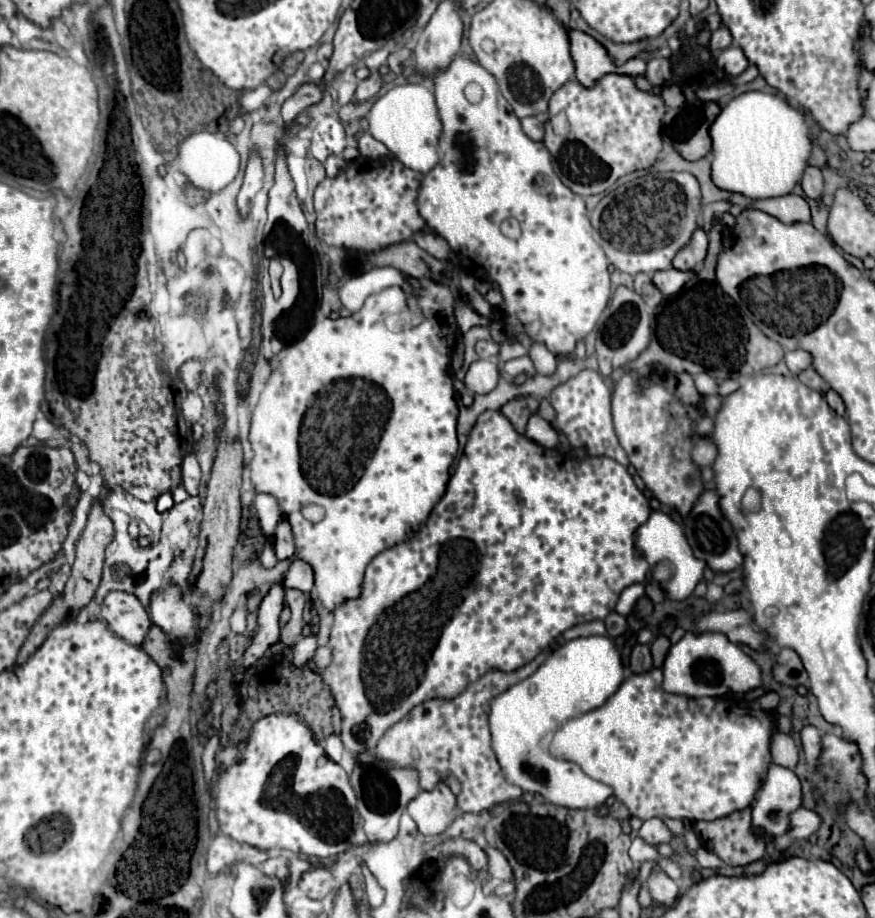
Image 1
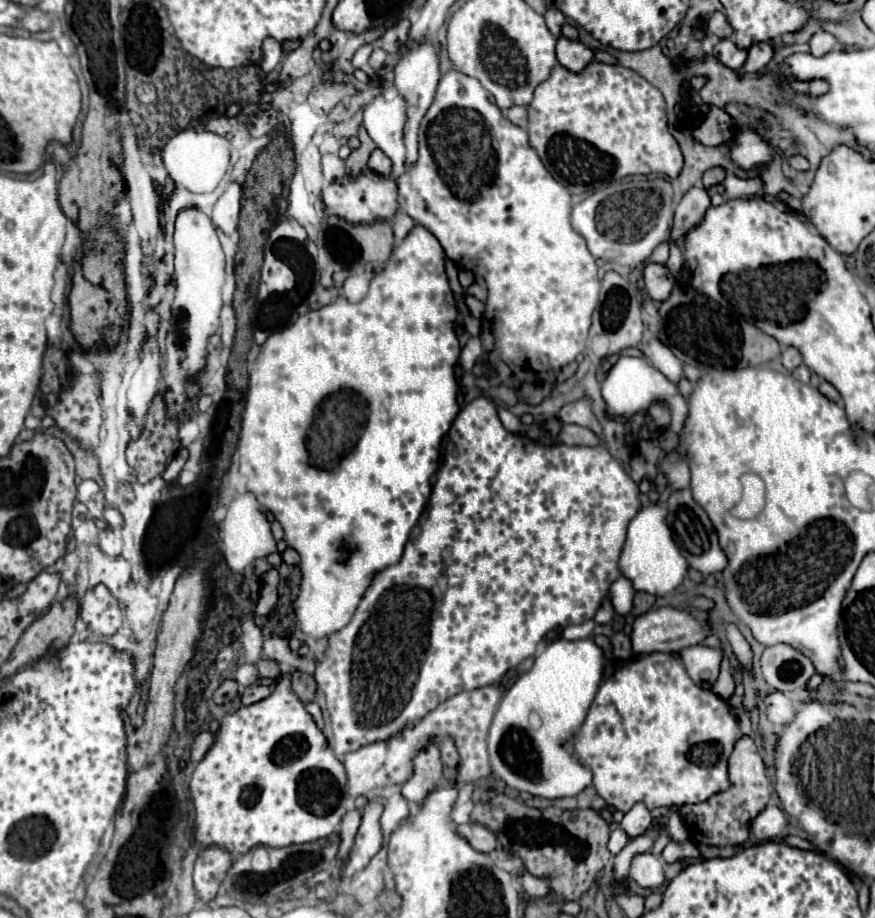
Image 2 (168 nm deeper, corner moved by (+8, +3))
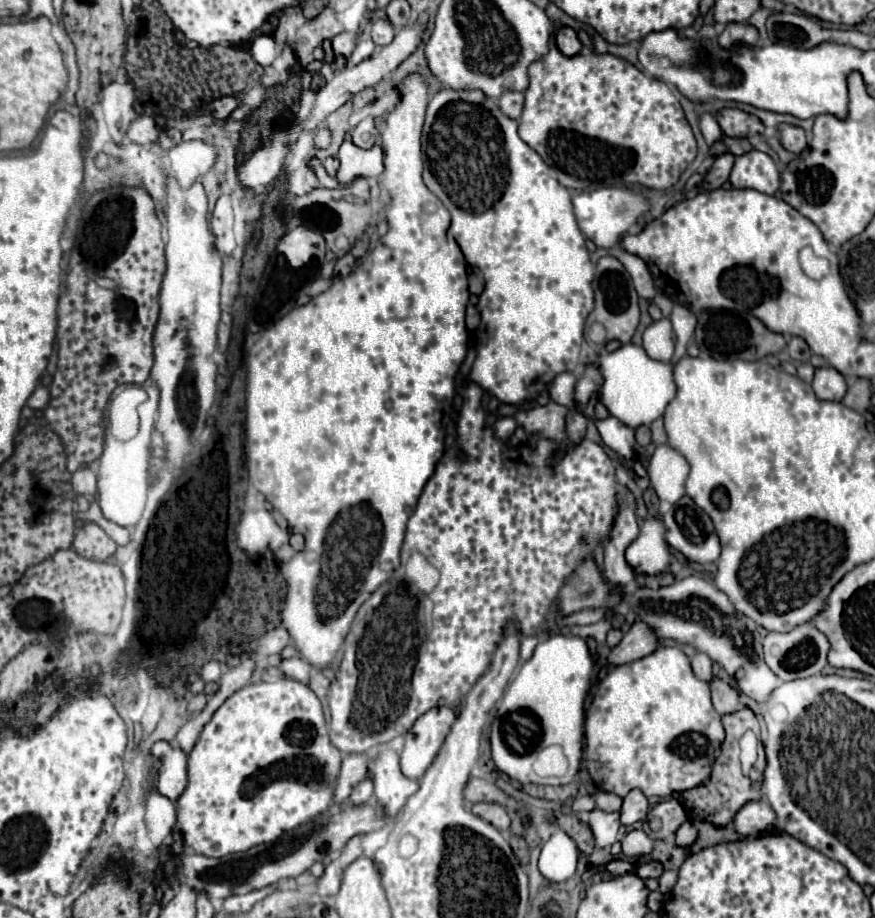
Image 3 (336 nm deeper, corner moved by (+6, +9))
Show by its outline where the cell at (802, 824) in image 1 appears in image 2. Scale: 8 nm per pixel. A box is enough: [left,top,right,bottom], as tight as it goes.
[751,806,787,840]

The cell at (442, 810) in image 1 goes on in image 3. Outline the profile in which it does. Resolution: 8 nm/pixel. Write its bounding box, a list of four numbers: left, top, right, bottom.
[401,706,455,778]

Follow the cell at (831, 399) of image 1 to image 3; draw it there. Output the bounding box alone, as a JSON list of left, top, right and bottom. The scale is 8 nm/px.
[813,366,847,400]

